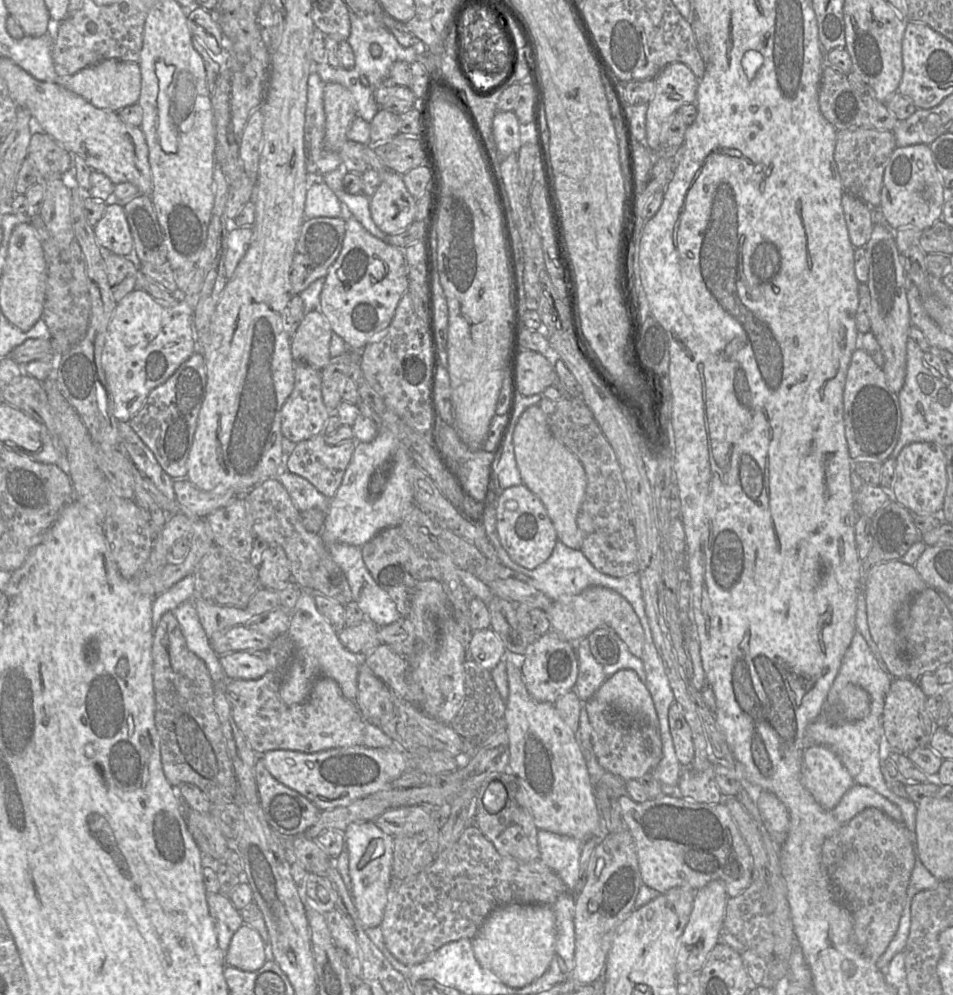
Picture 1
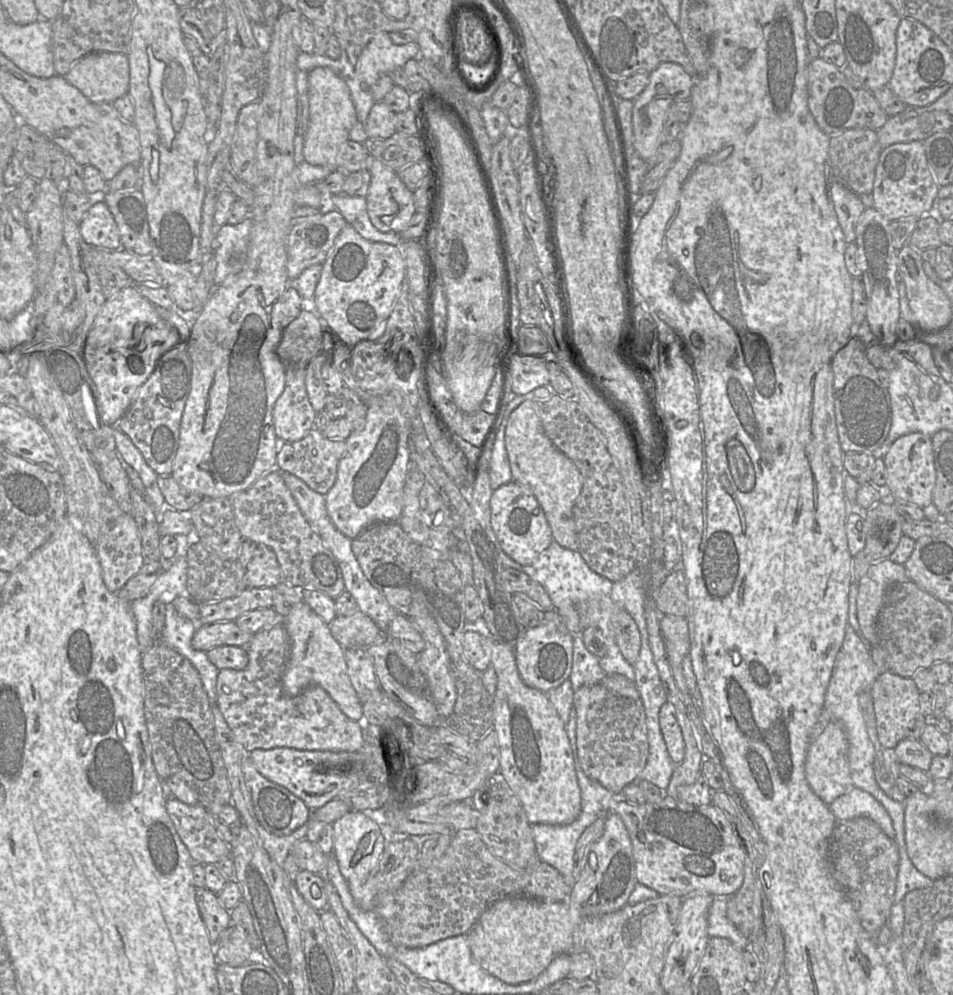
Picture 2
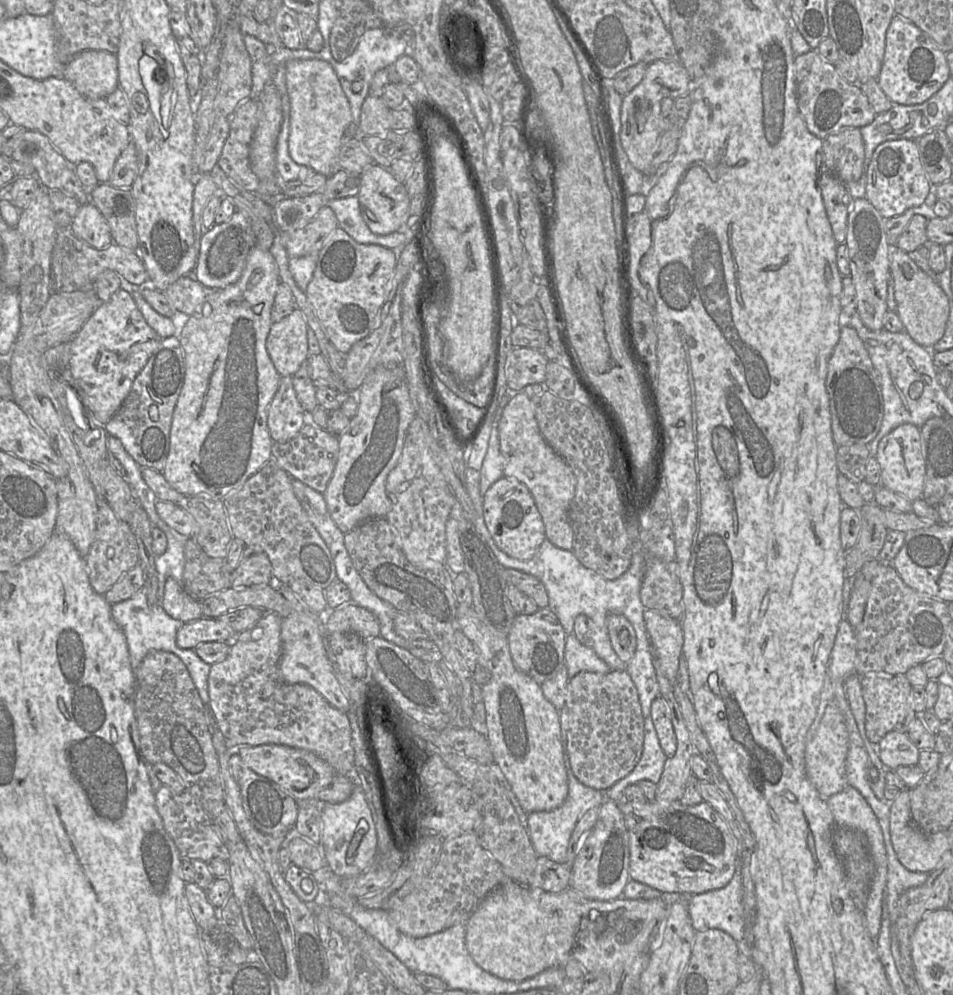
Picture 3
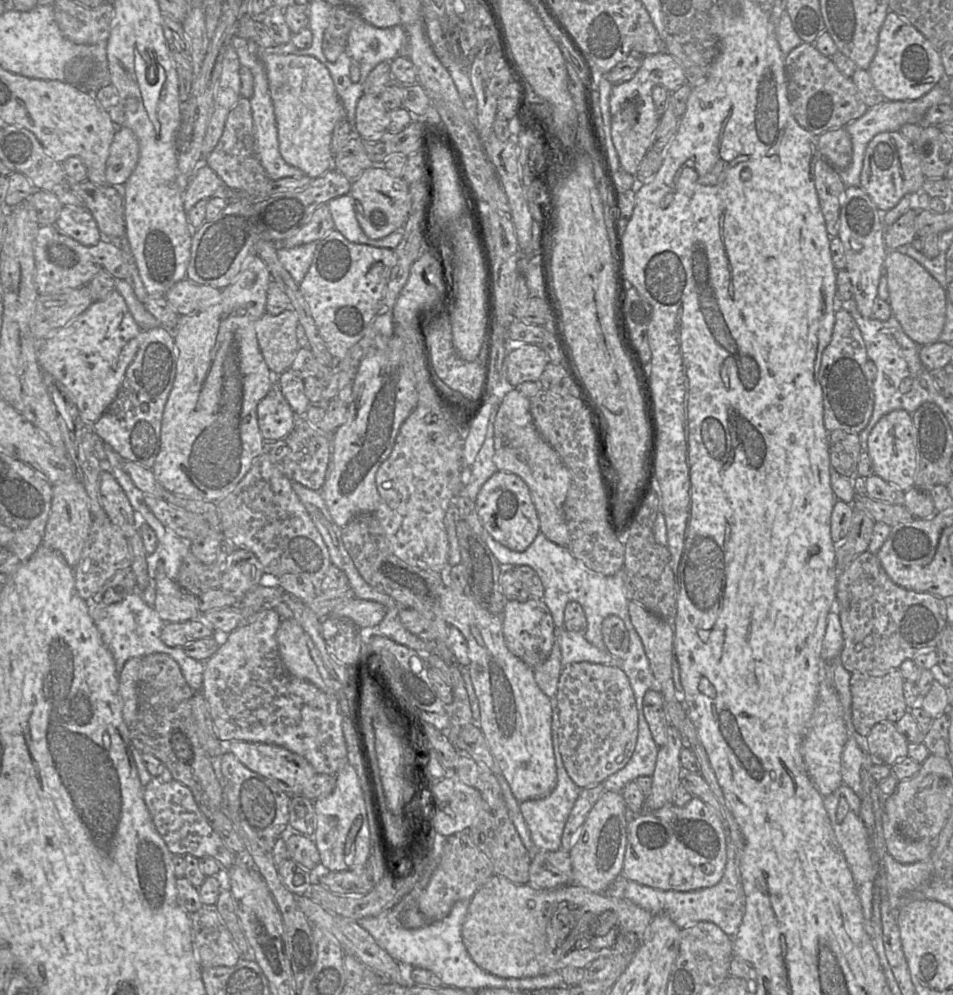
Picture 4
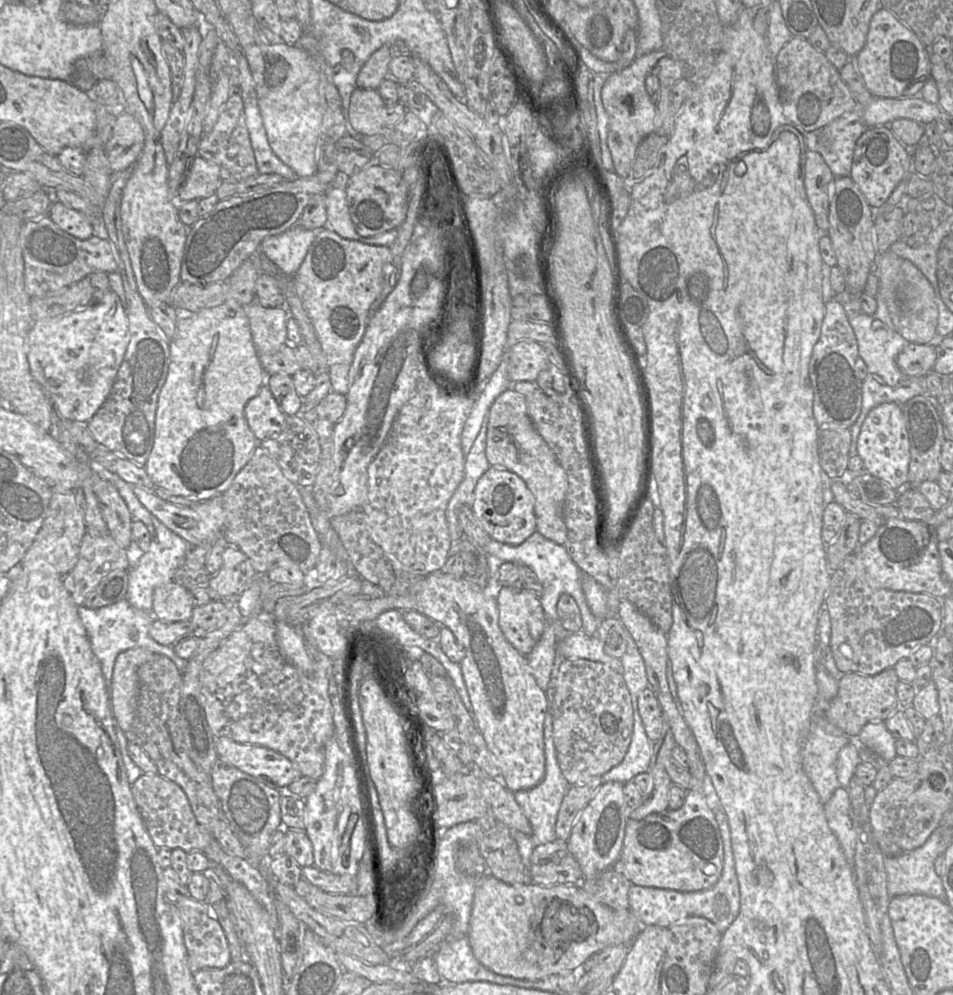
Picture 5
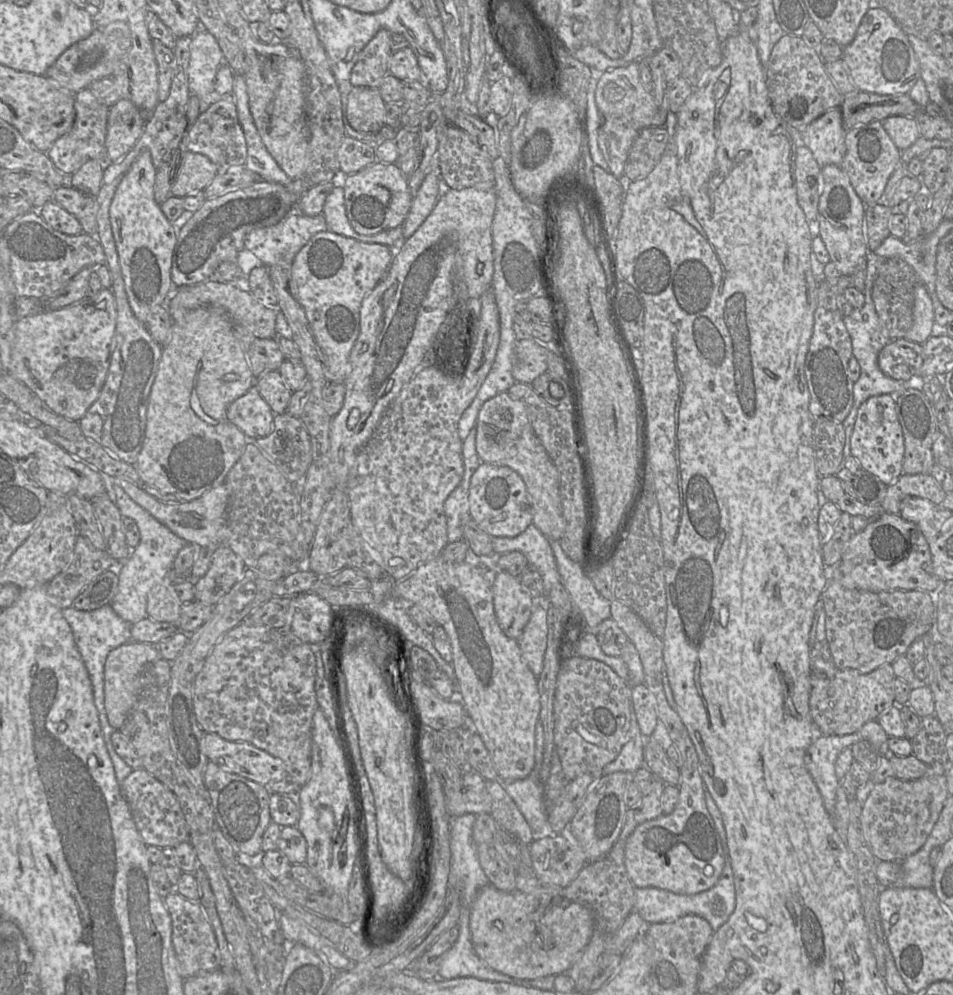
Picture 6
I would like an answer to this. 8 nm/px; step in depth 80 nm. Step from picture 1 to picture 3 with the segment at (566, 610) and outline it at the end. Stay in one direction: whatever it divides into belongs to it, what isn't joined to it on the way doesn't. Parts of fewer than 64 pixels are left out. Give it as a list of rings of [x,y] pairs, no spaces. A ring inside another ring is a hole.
[[[621,614],[608,617],[607,630],[611,646],[618,657],[628,663],[636,649],[636,633],[632,624]]]

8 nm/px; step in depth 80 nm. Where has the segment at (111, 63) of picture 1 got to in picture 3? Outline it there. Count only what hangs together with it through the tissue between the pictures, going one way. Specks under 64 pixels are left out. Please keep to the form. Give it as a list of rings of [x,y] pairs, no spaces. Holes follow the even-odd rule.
[[[84,51],[65,65],[63,77],[83,96],[105,99],[119,87],[117,56],[106,51]]]

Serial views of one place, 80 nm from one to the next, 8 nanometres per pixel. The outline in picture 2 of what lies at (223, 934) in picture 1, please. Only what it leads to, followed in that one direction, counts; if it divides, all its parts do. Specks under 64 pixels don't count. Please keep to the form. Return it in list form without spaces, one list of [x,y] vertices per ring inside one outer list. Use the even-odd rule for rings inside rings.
[[[194,863],[196,904],[211,942],[216,946],[221,933],[231,925],[230,911],[226,910],[217,895],[205,888],[205,864]]]

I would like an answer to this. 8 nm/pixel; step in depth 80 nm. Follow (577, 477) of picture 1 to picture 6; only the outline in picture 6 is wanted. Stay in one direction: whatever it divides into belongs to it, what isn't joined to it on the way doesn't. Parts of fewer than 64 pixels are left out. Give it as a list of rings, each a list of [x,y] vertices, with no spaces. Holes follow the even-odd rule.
[[[502,392],[482,405],[476,423],[476,450],[484,462],[508,466],[522,477],[531,495],[532,523],[549,540],[559,541],[565,530],[560,475],[533,432],[523,400],[513,399],[507,392]]]

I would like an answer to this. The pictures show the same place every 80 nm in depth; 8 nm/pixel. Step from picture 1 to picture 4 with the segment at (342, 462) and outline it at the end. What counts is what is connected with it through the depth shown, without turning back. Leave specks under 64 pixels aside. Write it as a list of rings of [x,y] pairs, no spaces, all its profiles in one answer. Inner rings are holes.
[[[296,417],[293,429],[283,439],[264,442],[264,454],[291,482],[320,491],[325,481],[332,452],[331,435],[311,426],[304,417]]]

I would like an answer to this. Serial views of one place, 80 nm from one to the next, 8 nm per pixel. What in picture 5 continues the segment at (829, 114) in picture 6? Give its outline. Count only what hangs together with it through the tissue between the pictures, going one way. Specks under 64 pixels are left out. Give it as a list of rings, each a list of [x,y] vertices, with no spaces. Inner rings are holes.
[[[857,107],[820,130],[803,133],[803,136],[807,149],[819,153],[835,177],[850,177],[855,144],[867,128],[863,121],[863,107]]]

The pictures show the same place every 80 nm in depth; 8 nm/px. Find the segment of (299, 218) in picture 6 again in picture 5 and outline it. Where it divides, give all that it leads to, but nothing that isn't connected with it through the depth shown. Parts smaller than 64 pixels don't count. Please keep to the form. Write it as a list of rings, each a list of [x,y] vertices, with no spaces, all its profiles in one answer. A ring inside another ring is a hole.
[[[294,226],[284,233],[265,238],[258,251],[263,252],[286,275],[294,277],[311,244],[322,230]]]

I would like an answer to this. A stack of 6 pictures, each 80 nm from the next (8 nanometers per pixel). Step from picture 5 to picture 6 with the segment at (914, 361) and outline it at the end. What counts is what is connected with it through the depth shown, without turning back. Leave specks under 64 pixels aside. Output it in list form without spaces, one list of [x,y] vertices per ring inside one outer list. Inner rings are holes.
[[[903,338],[892,340],[878,355],[881,371],[895,380],[909,380],[918,375],[922,363],[922,344]]]

